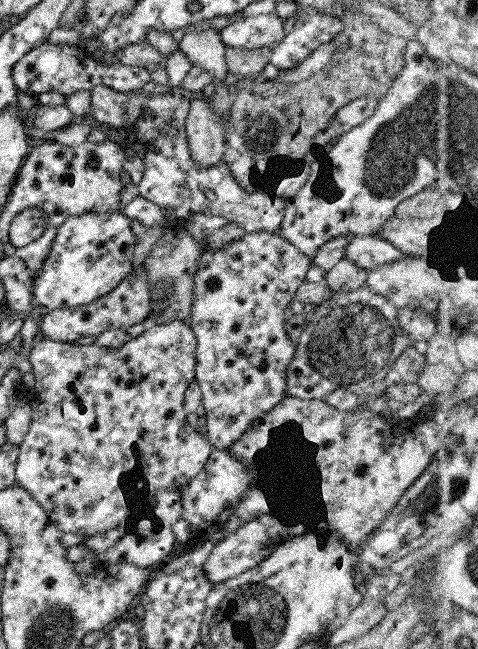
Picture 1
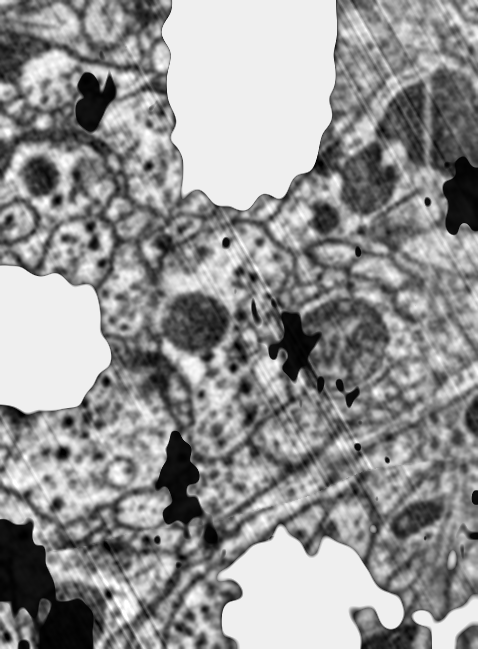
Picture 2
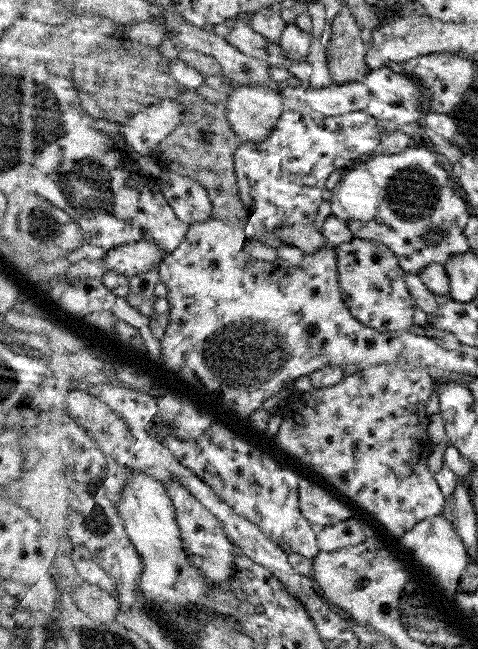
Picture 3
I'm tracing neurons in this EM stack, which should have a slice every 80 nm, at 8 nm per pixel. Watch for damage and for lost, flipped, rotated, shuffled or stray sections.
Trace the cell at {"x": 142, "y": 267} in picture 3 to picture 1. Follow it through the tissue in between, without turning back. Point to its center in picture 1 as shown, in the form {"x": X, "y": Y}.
{"x": 368, "y": 253}

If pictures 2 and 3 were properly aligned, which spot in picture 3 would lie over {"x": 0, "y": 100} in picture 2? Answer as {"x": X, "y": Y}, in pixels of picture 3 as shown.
{"x": 448, "y": 118}

